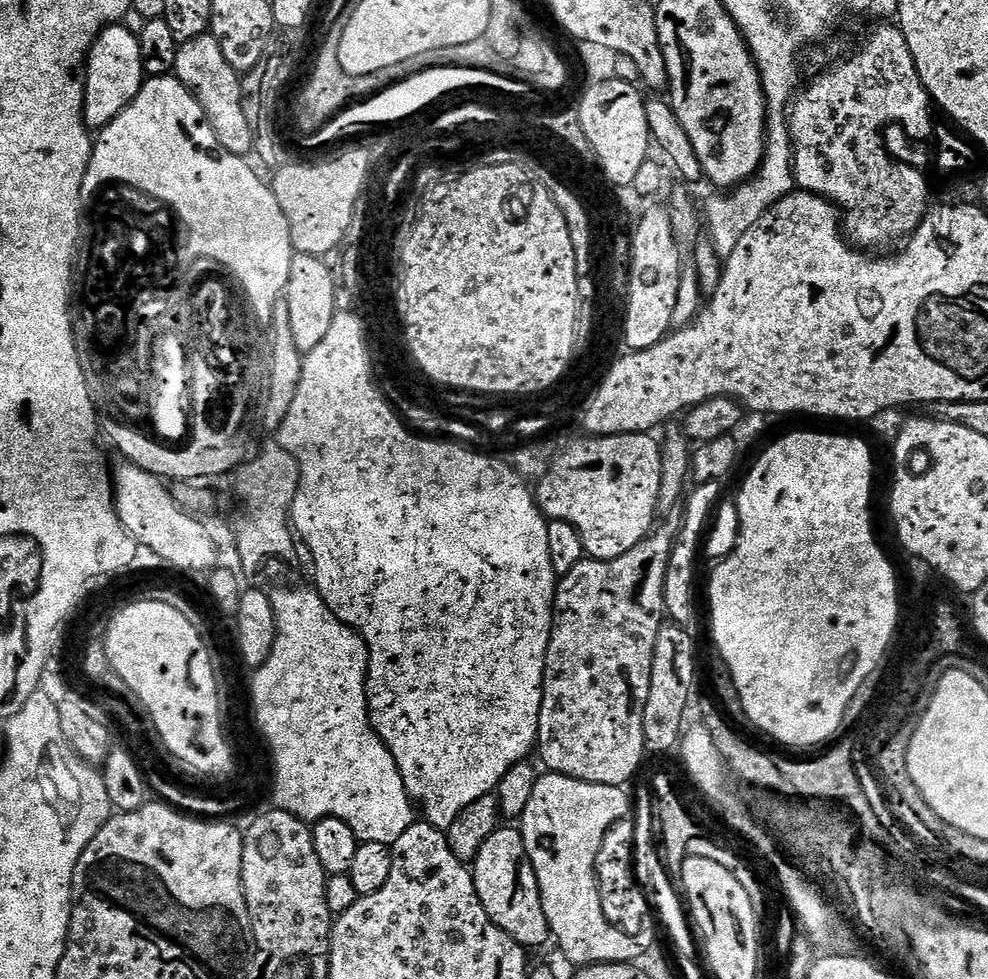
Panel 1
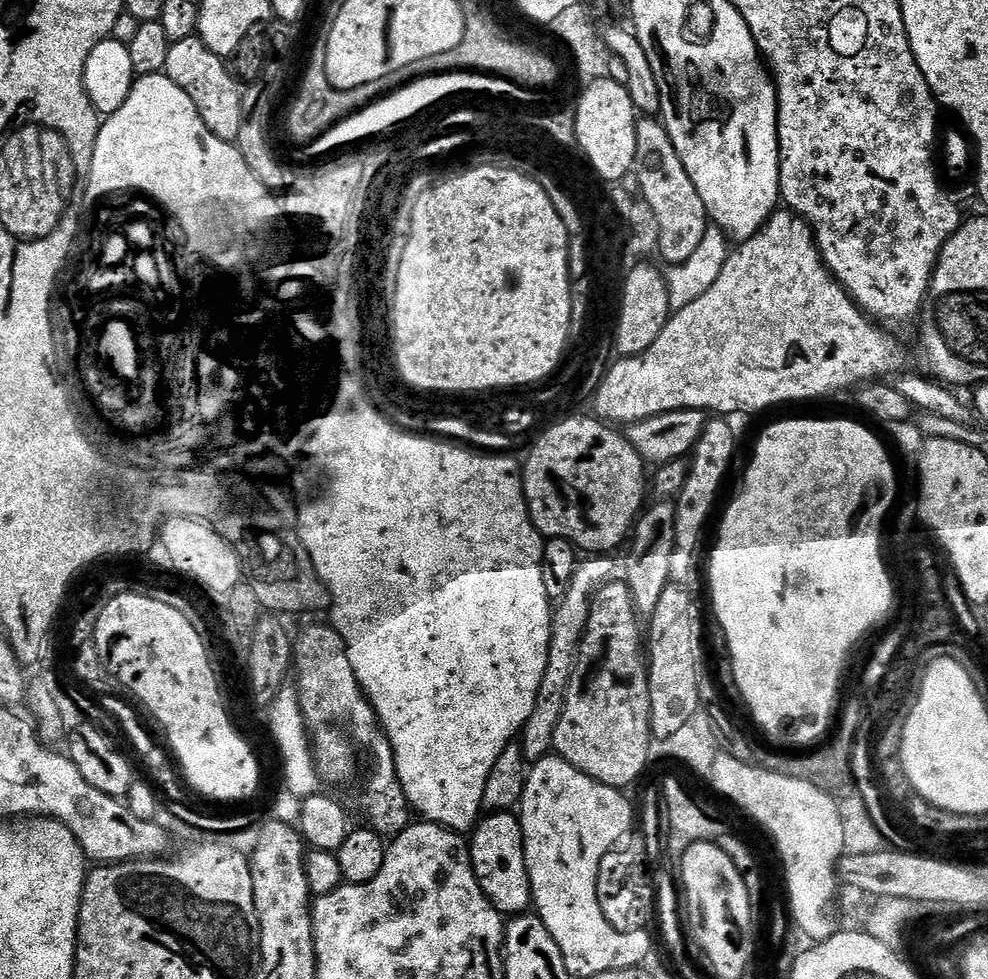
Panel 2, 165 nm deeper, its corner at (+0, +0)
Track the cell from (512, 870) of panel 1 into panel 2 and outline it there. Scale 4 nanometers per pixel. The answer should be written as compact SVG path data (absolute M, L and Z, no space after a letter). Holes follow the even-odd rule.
M494 812L477 823L470 836L472 869L486 894L486 898L505 917L516 918L533 907L532 887L524 853L524 835L519 815Z

